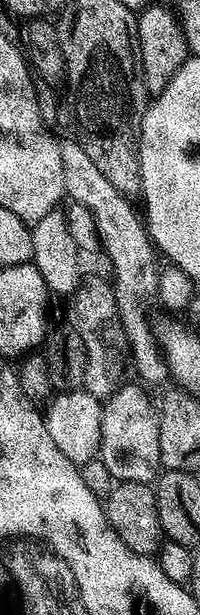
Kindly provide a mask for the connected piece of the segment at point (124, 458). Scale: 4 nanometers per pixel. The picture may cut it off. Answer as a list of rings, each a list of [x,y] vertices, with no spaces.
[[[125,384],[103,403],[101,412],[101,440],[98,457],[116,482],[155,483],[161,473],[158,428],[160,419],[154,402],[148,399],[143,385]]]

